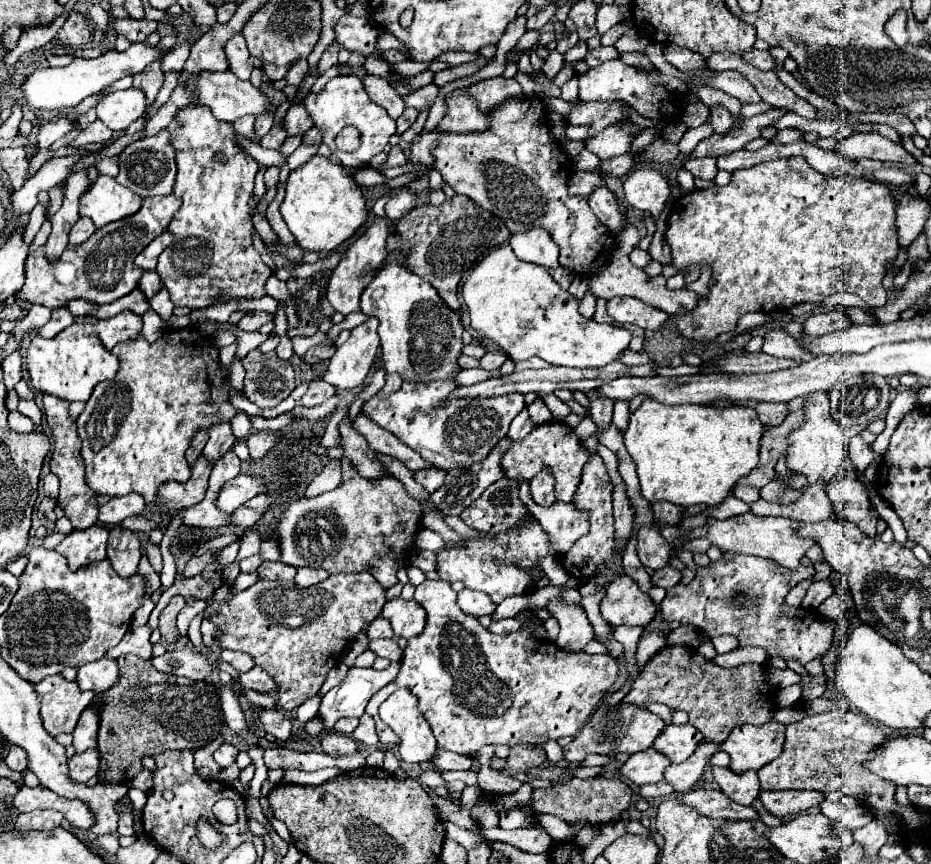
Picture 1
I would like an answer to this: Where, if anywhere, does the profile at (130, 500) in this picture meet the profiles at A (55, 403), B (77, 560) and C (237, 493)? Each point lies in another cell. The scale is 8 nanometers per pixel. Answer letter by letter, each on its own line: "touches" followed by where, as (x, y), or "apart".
A: touches (97, 514)
B: touches (103, 524)
C: apart

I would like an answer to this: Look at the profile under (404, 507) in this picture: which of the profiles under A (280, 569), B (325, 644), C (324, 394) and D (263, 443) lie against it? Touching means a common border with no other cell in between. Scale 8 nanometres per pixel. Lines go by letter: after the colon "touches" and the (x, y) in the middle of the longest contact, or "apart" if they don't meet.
A: touches (287, 563)
B: touches (362, 571)
C: apart
D: apart

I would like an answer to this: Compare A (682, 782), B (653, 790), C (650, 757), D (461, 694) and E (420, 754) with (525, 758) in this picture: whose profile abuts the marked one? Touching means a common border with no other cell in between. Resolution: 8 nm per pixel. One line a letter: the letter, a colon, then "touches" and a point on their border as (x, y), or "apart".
A: apart
B: apart
C: apart
D: touches (526, 743)
E: apart

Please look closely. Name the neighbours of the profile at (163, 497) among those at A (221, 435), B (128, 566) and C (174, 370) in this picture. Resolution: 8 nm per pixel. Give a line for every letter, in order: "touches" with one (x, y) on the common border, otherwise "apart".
A: touches (206, 460)
B: apart
C: touches (165, 481)

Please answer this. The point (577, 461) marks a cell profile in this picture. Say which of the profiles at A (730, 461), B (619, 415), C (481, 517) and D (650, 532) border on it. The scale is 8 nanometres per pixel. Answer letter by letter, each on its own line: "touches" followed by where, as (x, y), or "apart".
A: apart
B: apart
C: touches (511, 478)
D: apart

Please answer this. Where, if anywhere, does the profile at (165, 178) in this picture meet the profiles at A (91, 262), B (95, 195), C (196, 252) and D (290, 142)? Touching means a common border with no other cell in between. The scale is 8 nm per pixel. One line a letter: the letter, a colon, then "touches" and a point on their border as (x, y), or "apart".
A: touches (157, 194)
B: touches (128, 188)
C: touches (175, 158)
D: apart

